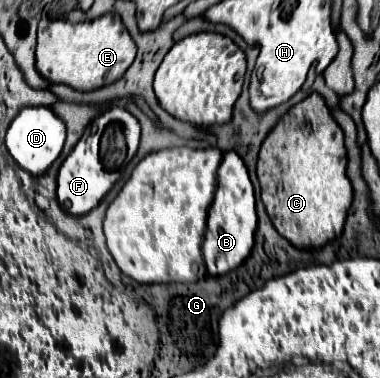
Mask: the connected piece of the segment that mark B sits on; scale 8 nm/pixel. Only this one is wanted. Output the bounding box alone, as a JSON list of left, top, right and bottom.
[203,150,257,276]

